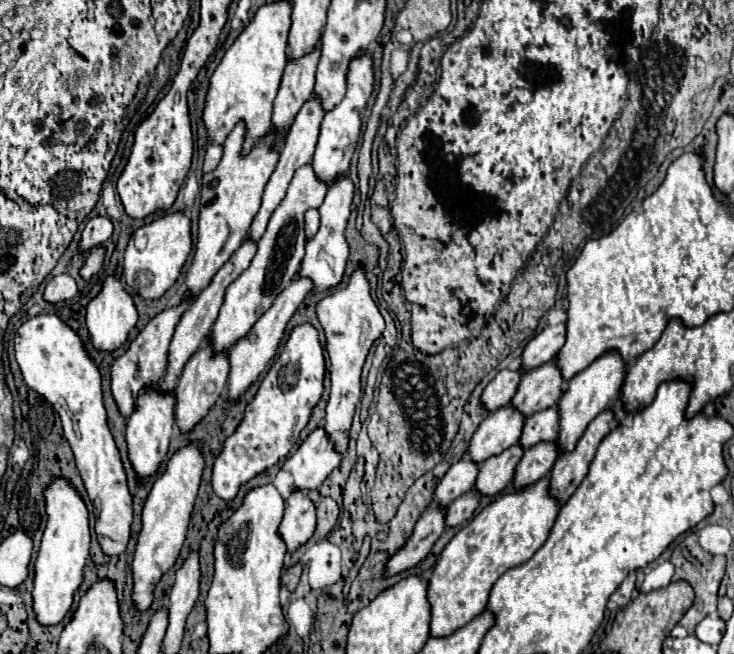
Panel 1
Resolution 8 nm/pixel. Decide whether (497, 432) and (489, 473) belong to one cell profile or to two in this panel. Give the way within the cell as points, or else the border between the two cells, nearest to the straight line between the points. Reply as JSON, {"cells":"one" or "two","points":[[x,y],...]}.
{"cells":"two","points":[[479,465],[484,460],[488,460],[492,456],[498,456],[498,454],[507,450],[510,446],[518,443]]}

